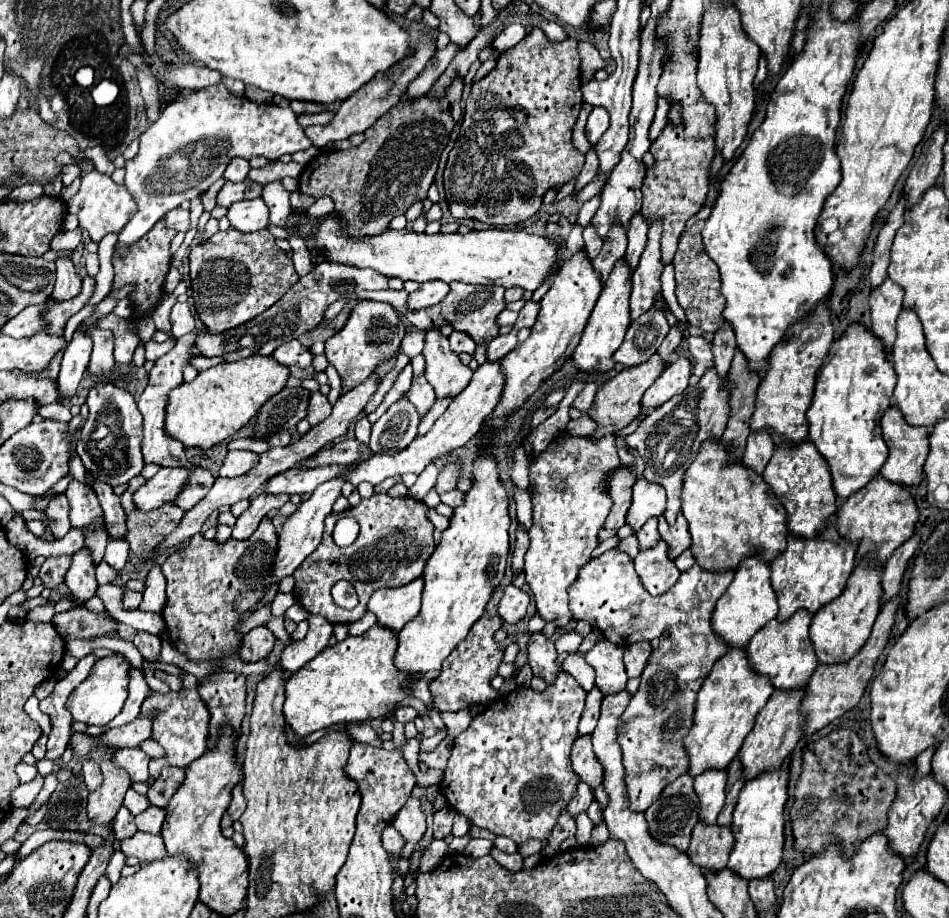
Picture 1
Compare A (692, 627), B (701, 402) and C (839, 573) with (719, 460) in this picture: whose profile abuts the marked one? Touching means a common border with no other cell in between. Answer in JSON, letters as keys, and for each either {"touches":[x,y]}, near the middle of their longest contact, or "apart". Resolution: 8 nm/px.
{"A":{"touches":[713,571]},"B":{"touches":[690,465]},"C":{"touches":[783,550]}}

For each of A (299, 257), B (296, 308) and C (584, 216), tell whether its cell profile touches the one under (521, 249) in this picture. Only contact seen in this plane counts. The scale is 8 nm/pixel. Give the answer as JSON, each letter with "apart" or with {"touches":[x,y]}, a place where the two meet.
{"A":{"touches":[298,235]},"B":{"touches":[367,267]},"C":"apart"}

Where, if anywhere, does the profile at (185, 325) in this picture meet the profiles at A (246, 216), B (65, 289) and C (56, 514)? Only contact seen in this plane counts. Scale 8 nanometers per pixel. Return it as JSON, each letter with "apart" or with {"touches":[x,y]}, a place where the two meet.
{"A":"apart","B":"apart","C":"apart"}

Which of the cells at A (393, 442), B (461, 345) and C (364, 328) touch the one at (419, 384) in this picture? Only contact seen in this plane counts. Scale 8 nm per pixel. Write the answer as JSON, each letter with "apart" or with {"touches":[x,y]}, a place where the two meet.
{"A":{"touches":[414,405]},"B":"apart","C":"apart"}

